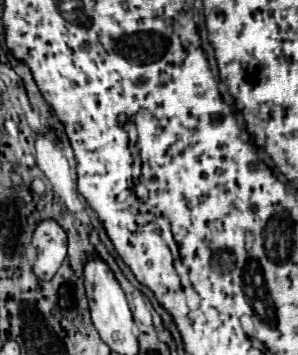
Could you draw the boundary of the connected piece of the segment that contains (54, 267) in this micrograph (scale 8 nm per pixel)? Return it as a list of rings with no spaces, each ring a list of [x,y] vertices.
[[[44,220],[34,230],[32,244],[38,250],[34,274],[40,280],[52,280],[66,258],[66,232],[58,226],[56,220]]]

